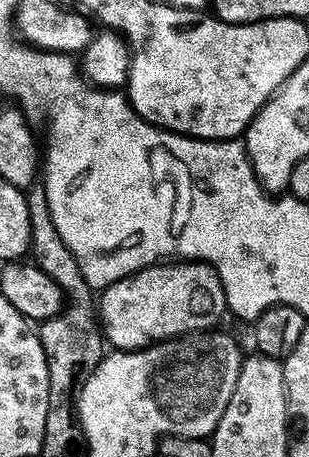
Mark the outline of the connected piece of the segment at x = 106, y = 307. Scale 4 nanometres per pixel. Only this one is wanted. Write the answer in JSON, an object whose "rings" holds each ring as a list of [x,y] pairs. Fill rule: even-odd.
{"rings":[[[184,260],[159,262],[107,284],[101,289],[96,311],[109,347],[130,352],[133,348],[149,348],[152,342],[186,338],[217,329],[228,309],[224,286],[214,267],[197,260]]]}

